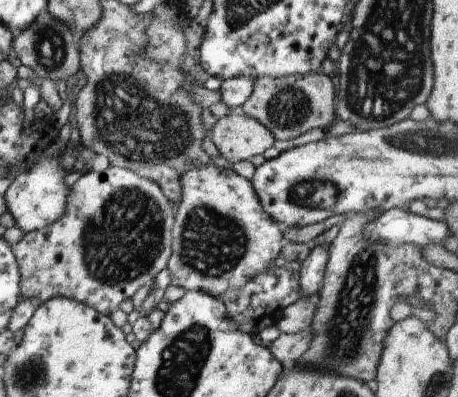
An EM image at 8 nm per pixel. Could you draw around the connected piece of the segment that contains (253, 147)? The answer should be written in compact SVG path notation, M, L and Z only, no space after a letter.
M233 111L217 119L208 133L218 152L231 164L248 161L262 154L273 143L273 136L255 118Z

